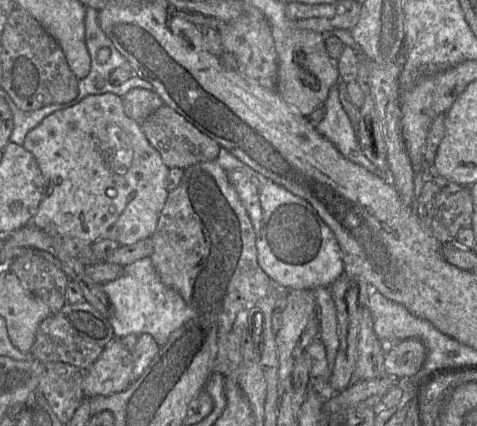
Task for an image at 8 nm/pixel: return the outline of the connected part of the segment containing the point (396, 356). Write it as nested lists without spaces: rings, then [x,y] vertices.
[[[416,338],[406,339],[386,351],[385,374],[398,378],[413,378],[422,368],[426,347]]]

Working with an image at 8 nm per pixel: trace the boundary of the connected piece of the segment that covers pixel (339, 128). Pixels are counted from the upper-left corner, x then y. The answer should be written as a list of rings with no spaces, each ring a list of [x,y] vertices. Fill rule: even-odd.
[[[337,84],[330,88],[323,106],[325,115],[315,127],[317,131],[331,141],[345,158],[389,180],[389,175],[382,174],[360,150],[353,125],[340,103]]]

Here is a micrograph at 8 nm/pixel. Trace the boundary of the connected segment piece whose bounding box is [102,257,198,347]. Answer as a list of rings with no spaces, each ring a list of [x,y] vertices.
[[[150,257],[143,258],[123,267],[120,276],[102,285],[112,307],[112,316],[108,318],[116,339],[134,334],[149,334],[162,347],[170,335],[180,326],[198,315],[186,304],[182,296],[172,288],[165,286],[153,267]]]

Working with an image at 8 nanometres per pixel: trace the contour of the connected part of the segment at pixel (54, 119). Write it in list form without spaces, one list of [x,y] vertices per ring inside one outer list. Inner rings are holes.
[[[113,93],[90,95],[71,107],[55,111],[28,132],[22,146],[34,156],[45,179],[45,194],[32,218],[32,224],[37,228],[48,235],[68,236],[87,243],[94,243],[100,239],[110,239],[116,241],[119,245],[131,245],[152,237],[169,194],[166,188],[166,178],[170,168],[164,164],[159,152],[149,143],[140,124],[125,114],[122,97]]]

